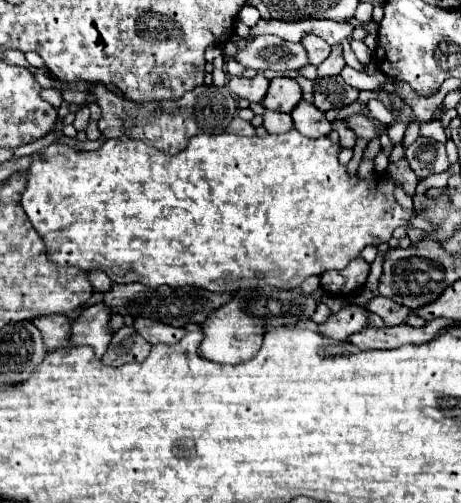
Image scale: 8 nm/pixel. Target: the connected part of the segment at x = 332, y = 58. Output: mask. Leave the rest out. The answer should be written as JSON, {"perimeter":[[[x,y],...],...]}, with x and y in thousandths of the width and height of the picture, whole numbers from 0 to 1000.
{"perimeter":[[[727,89],[718,97],[718,109],[696,129],[688,129],[688,157],[735,149],[744,129],[748,129],[748,121],[744,121],[744,109],[740,109],[740,89]]]}

